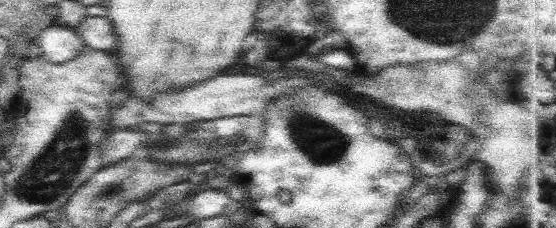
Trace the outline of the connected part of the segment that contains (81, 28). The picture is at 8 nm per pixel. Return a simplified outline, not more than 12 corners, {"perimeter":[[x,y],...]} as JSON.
{"perimeter":[[87,16],[75,29],[84,44],[112,52],[117,37],[108,17]]}

